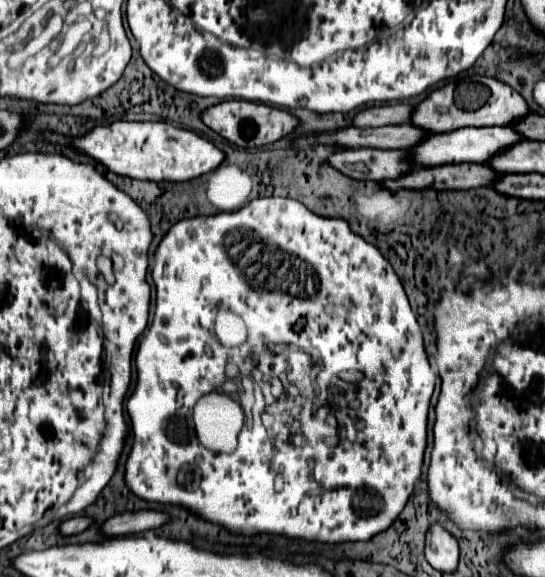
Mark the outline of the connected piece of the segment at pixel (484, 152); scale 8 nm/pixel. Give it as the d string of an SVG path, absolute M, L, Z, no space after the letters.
M467 127L467 129L455 129L451 133L433 133L423 141L423 145L415 145L415 161L423 167L437 167L447 163L483 163L497 151L521 141L521 135L517 135L511 127Z

